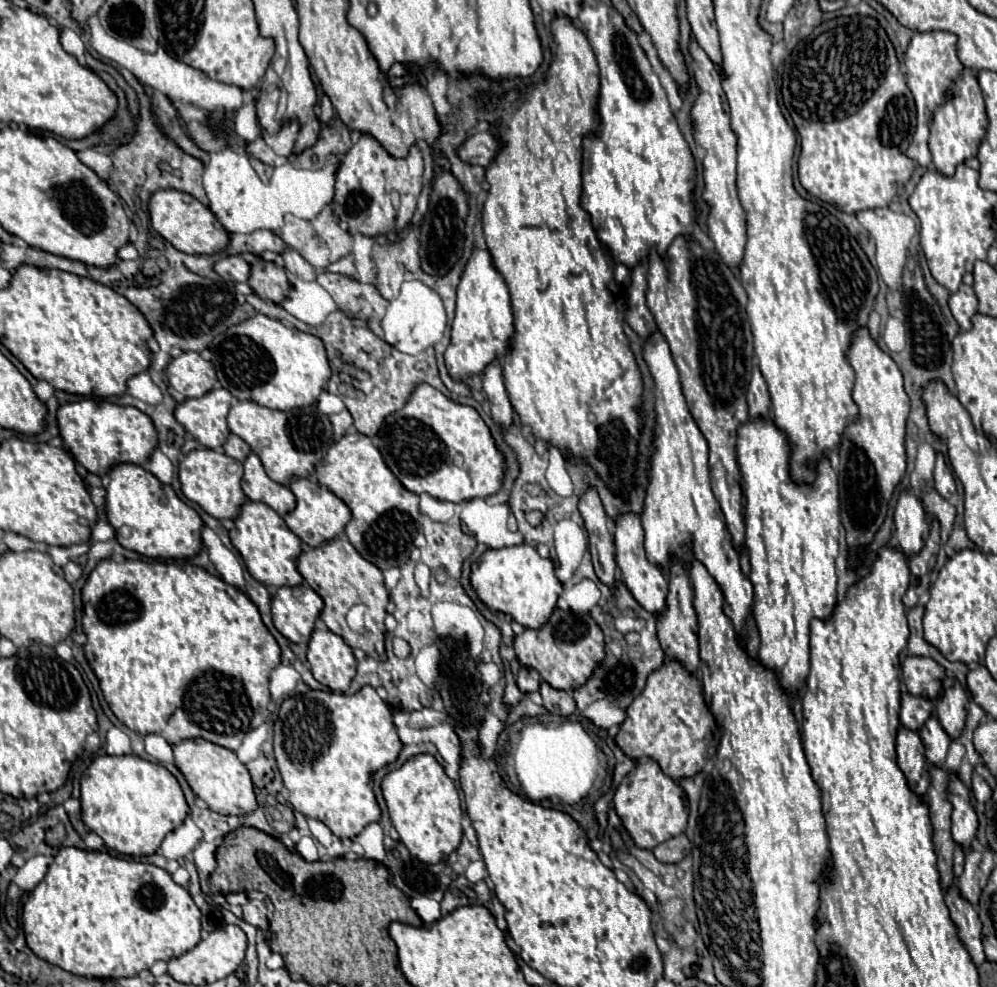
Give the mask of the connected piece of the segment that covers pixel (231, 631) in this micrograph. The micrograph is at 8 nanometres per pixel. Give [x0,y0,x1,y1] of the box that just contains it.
[83,559,281,751]

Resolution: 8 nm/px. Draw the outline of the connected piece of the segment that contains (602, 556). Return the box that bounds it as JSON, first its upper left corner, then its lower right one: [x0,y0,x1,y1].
[579,487,617,585]

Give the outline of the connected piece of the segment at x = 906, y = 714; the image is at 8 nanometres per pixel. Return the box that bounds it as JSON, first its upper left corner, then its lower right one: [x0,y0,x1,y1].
[899,693,933,731]

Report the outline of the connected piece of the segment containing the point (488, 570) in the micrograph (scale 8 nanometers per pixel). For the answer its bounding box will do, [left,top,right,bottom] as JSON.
[471,543,563,629]

